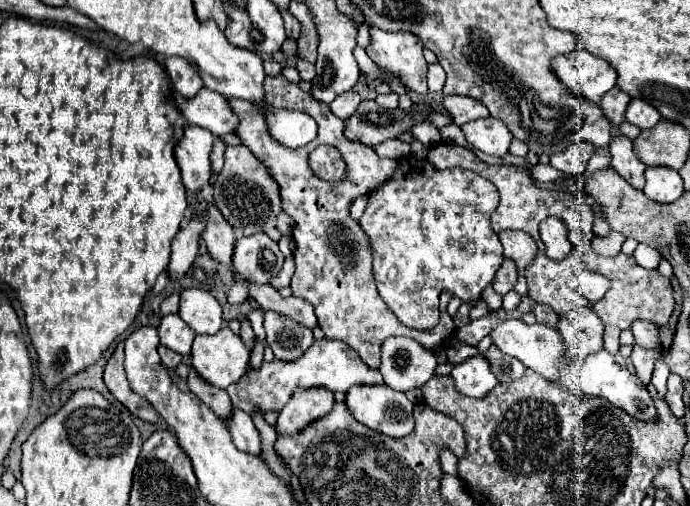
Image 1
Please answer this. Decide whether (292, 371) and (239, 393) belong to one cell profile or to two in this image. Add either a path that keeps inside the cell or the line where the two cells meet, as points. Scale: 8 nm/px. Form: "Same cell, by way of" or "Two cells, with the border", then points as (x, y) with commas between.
Same cell, by way of (273, 379), (259, 391)

